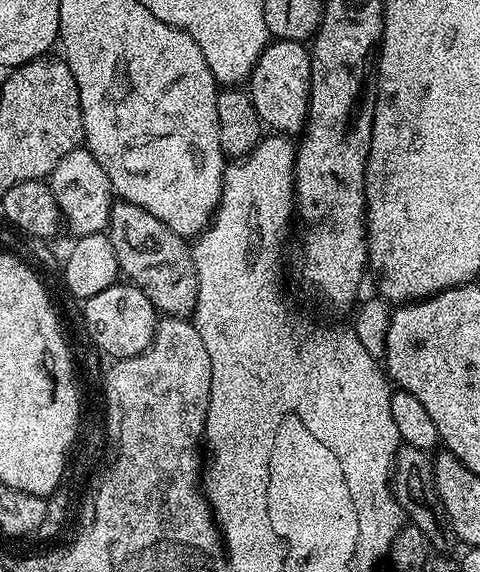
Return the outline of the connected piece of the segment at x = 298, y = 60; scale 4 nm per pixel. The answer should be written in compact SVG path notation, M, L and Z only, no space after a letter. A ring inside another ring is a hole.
M273 39L262 50L252 75L246 81L246 91L258 110L261 125L268 124L273 133L303 133L308 123L308 99L312 96L312 53L299 40Z

